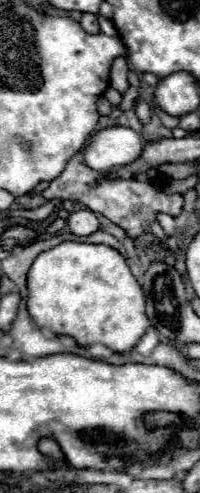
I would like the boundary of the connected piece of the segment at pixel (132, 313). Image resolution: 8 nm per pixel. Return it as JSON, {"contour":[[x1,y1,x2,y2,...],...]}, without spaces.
{"contour":[[63,242,37,256,27,274,27,312,39,328,47,328,53,334,71,336,79,346,99,342,113,352,131,350,149,328,145,314,145,296,139,282,133,278,125,258,103,244]]}

